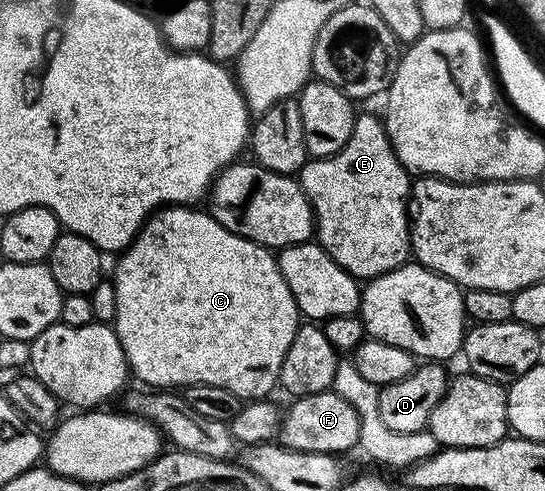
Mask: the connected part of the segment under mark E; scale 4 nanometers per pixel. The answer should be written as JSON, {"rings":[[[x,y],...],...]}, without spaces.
{"rings":[[[361,112],[346,147],[329,157],[309,160],[298,180],[316,215],[314,233],[319,245],[349,275],[380,277],[409,260],[413,178],[398,159],[381,118]]]}

